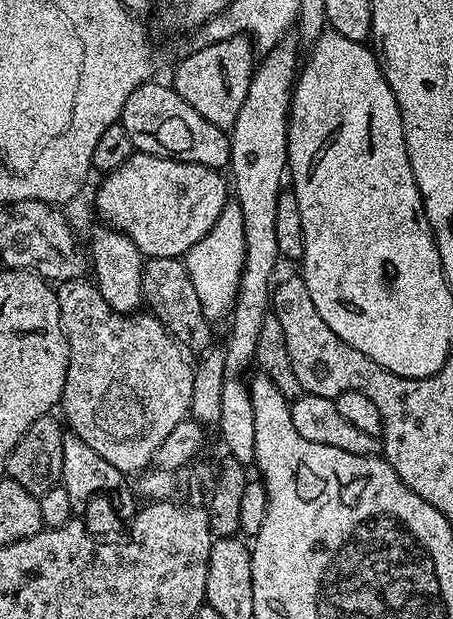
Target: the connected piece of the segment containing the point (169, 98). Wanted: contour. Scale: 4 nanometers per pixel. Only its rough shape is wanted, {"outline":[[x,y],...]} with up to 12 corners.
{"outline":[[172,85],[137,86],[119,125],[134,151],[229,166],[229,137]]}

